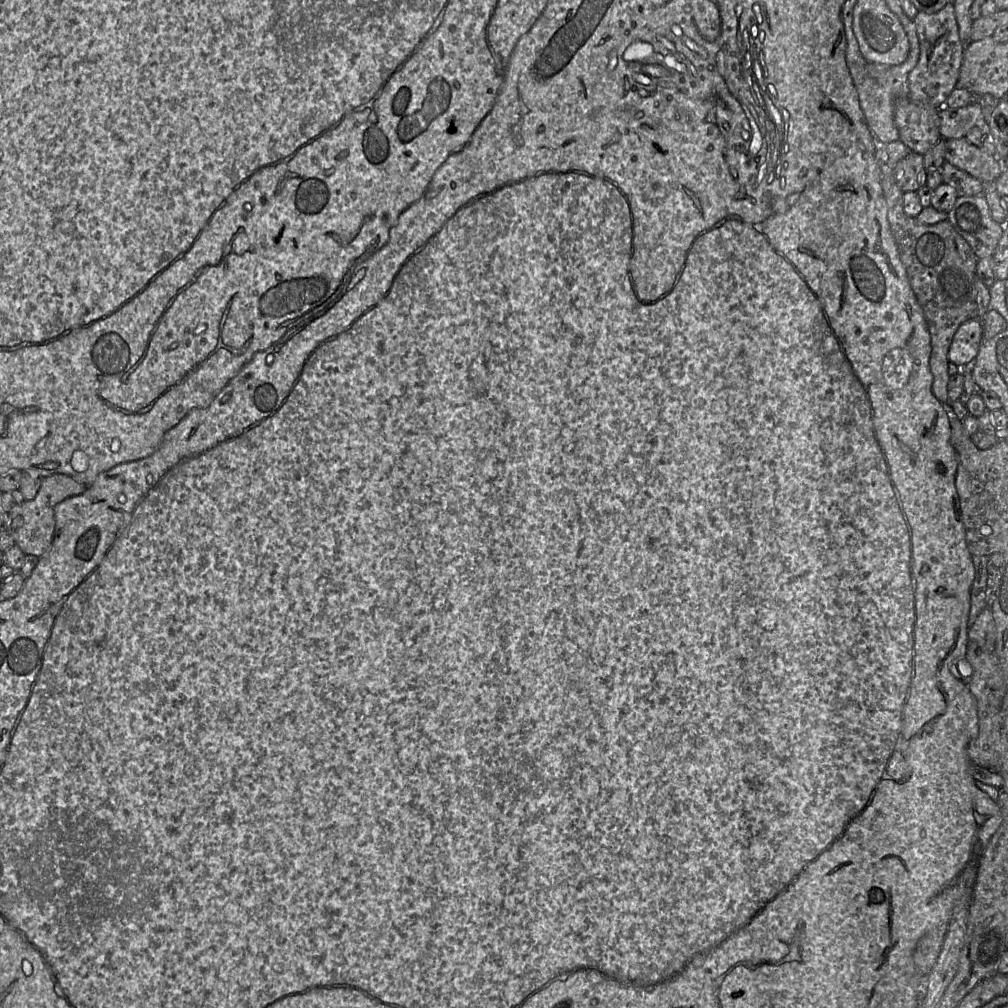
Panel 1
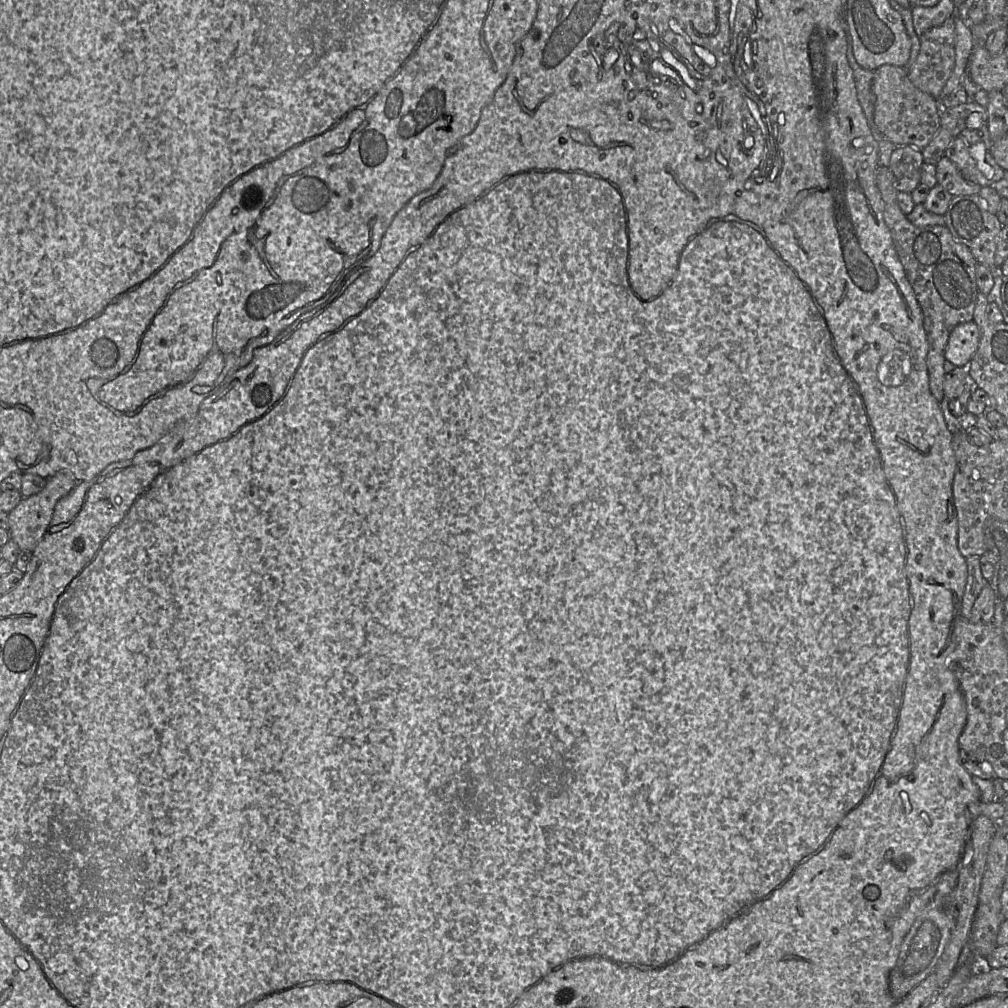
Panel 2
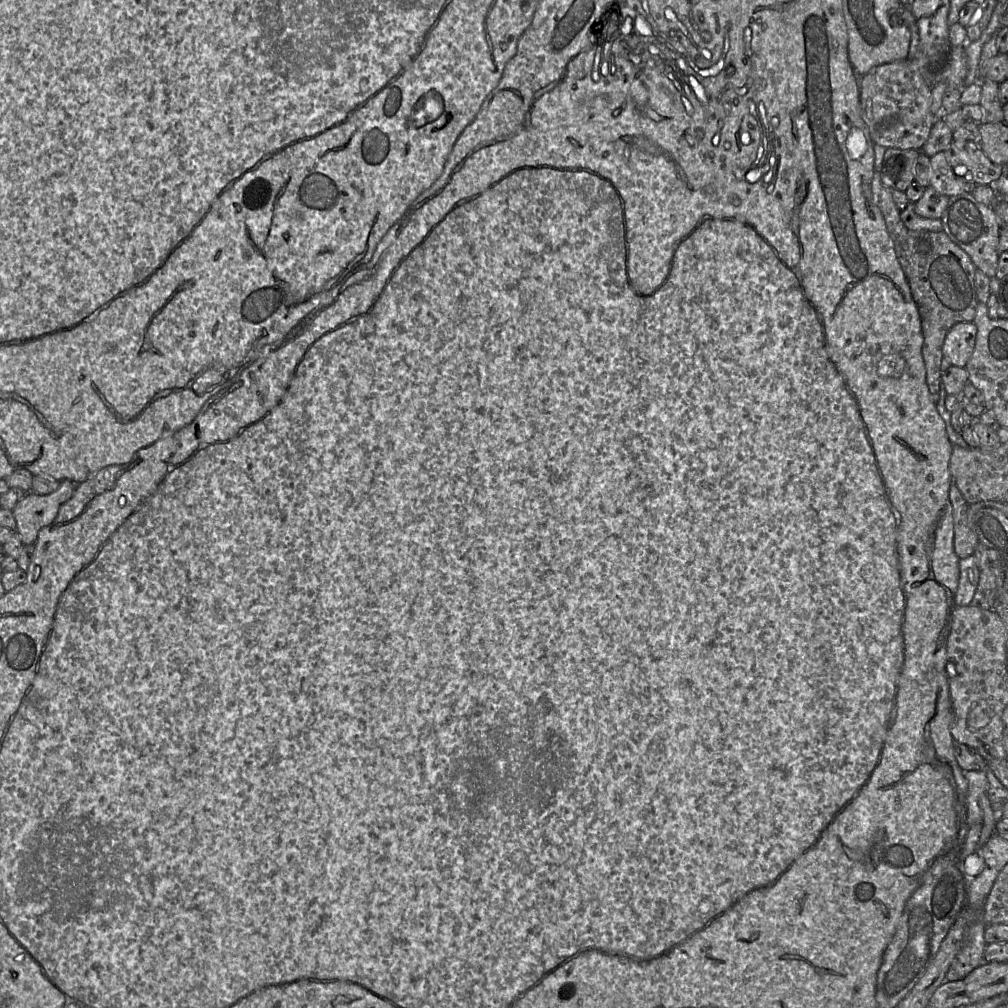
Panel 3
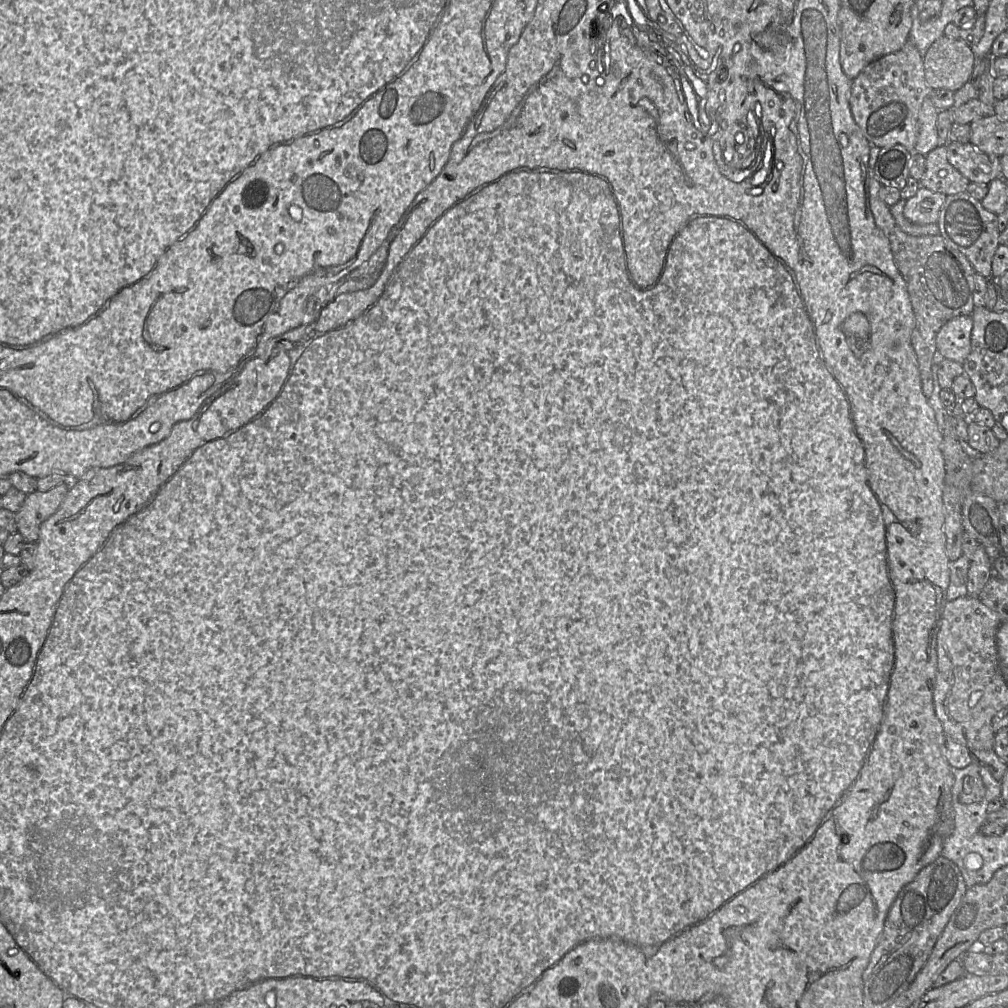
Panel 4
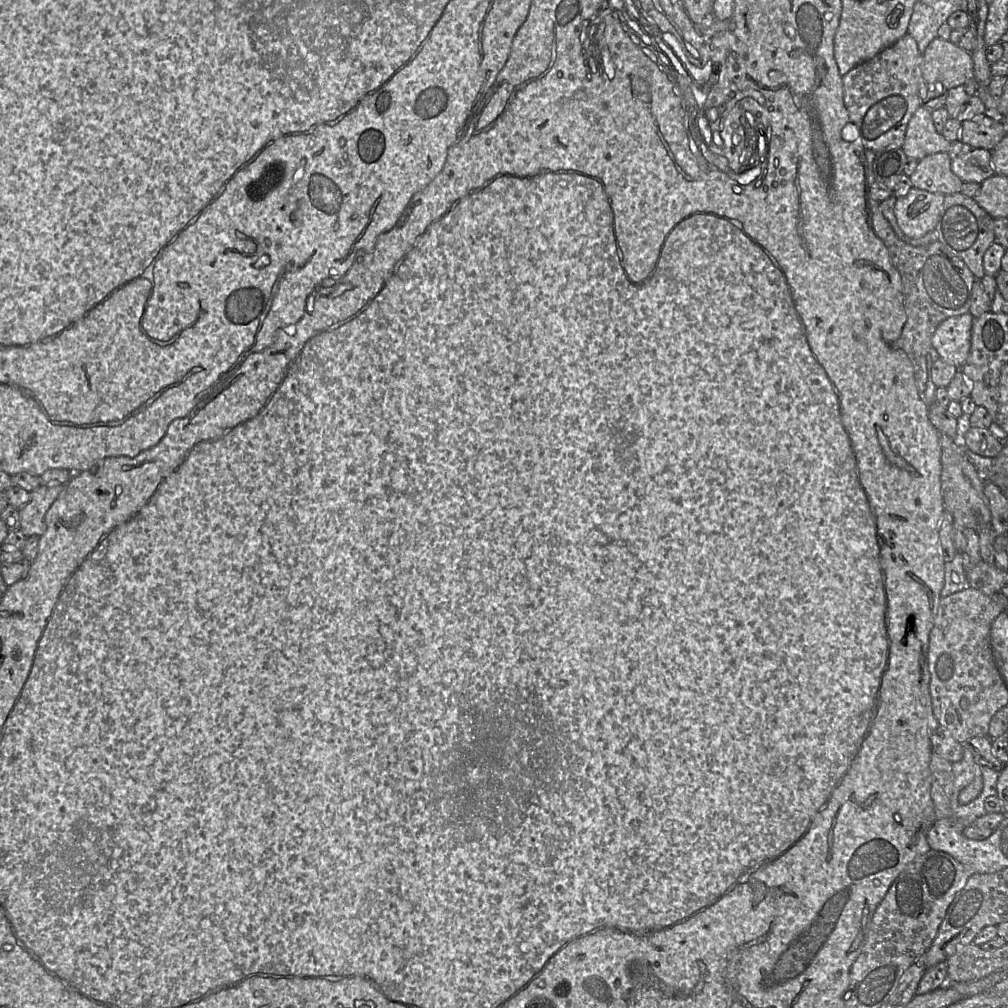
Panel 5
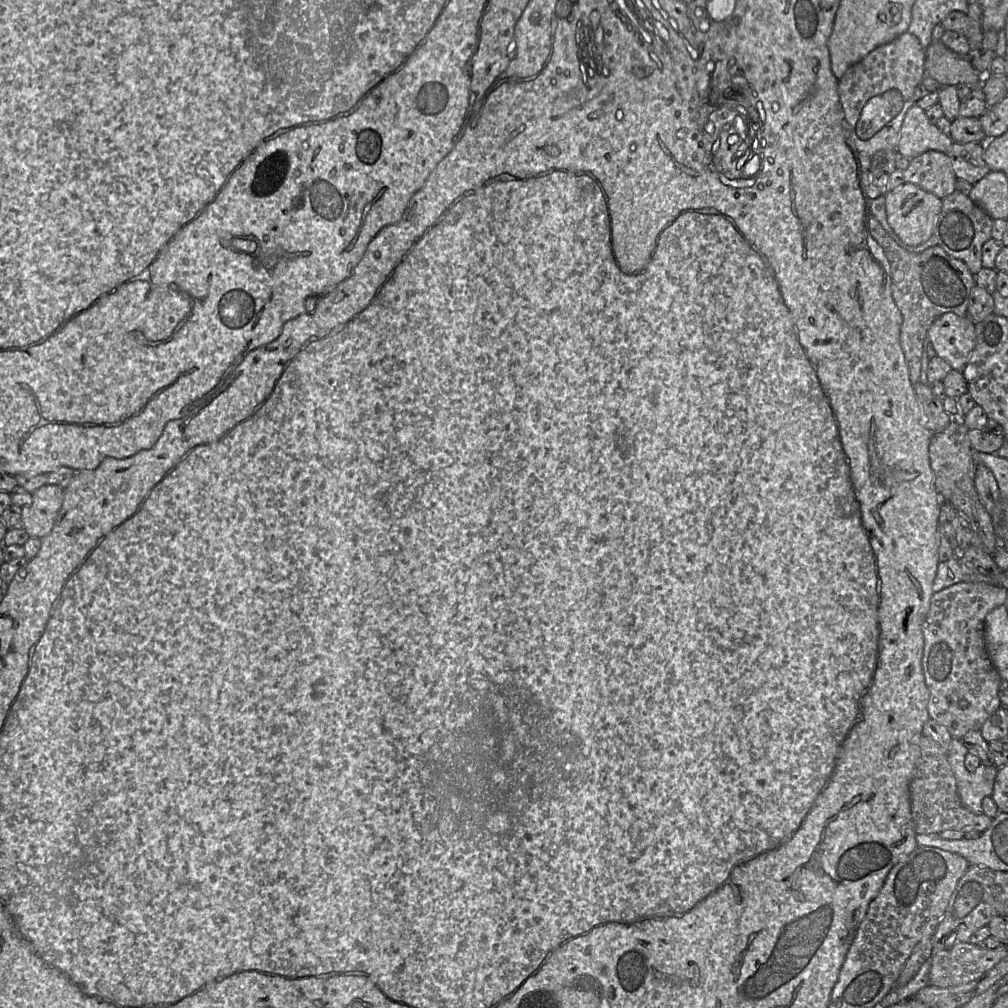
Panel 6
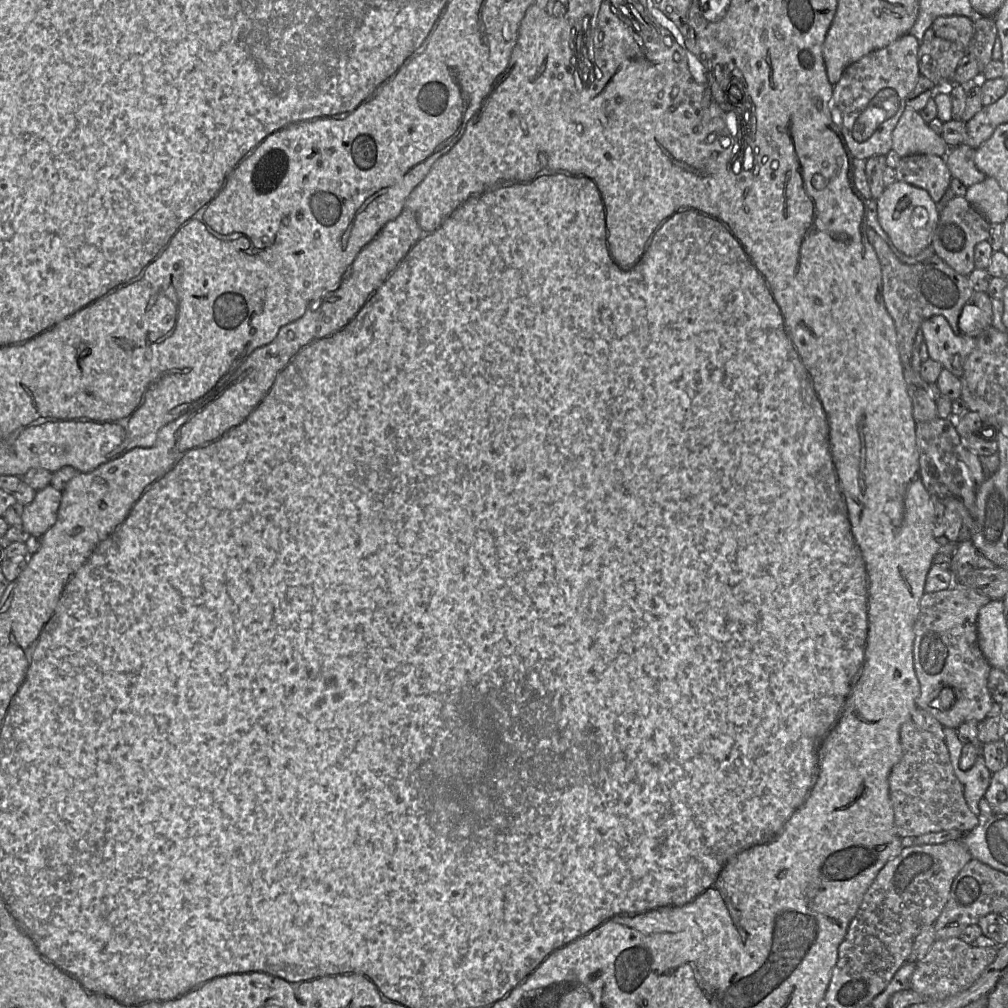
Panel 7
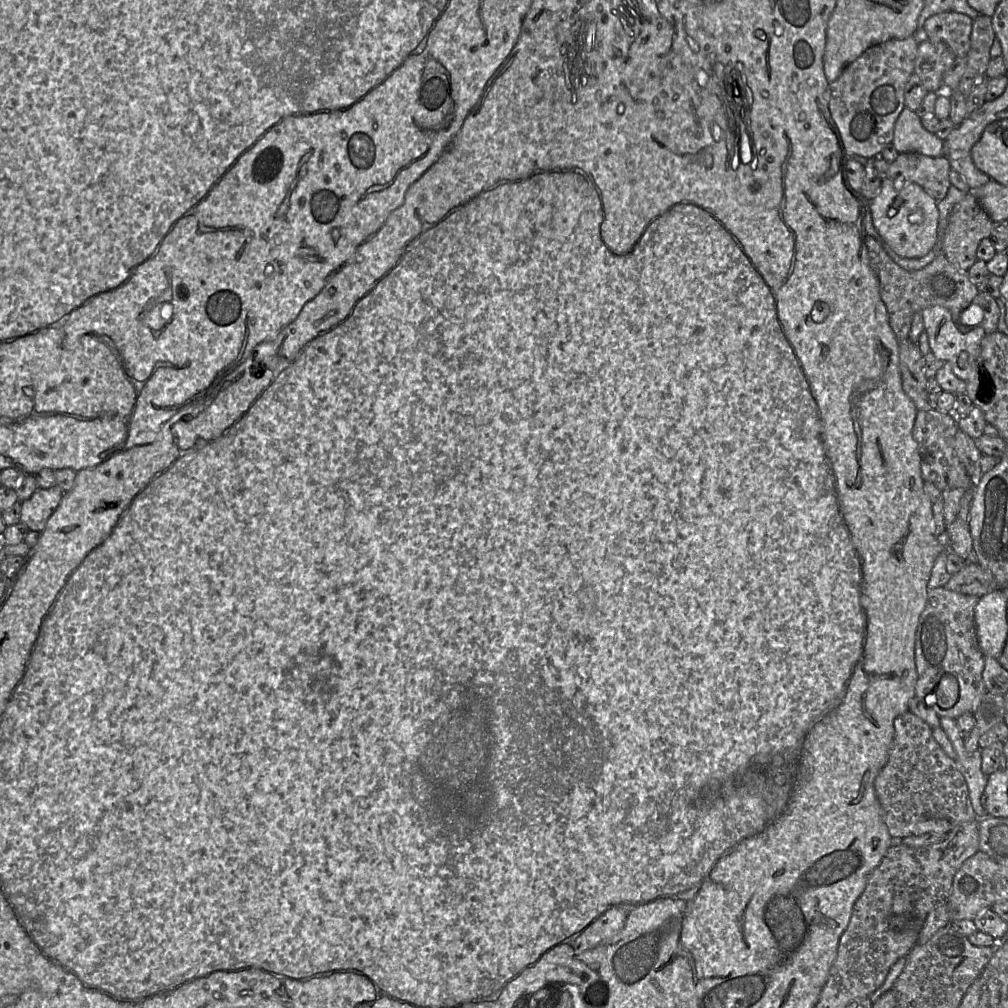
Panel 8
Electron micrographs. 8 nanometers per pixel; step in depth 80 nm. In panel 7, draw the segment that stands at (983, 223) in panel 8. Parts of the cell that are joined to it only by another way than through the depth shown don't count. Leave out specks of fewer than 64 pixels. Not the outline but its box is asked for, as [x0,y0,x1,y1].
[932,196,991,276]

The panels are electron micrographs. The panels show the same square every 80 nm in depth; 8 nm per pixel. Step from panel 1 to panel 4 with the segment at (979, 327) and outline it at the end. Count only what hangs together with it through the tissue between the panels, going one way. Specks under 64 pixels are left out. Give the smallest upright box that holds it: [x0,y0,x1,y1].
[936,316,972,365]

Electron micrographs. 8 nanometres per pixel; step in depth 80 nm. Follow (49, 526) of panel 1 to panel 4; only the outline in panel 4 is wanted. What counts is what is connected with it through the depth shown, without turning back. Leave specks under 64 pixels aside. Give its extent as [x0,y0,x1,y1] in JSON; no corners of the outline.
[16,480,70,542]

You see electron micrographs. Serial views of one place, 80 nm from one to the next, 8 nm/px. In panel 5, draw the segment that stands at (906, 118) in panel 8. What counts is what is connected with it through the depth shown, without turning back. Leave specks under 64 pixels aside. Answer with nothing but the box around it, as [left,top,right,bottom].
[902,106,951,161]

